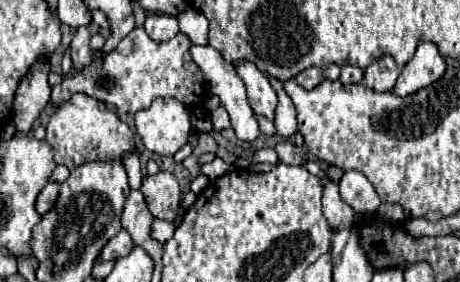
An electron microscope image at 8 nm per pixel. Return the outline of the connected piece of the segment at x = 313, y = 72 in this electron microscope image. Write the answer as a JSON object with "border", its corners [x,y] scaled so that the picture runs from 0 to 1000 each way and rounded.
{"border":[[[667,241],[667,248],[659,248],[646,277],[641,277],[641,291],[650,298],[650,305],[659,305],[663,319],[680,319],[689,298],[698,298],[707,284],[707,270],[702,270],[702,248],[698,241]]]}

